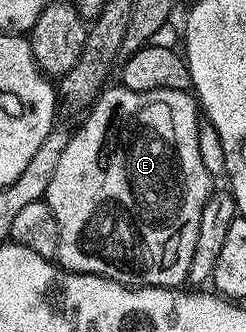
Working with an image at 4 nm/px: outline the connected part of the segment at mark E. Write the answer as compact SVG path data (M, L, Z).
M106 87L84 118L86 122L69 134L44 198L60 227L57 264L72 273L100 275L131 287L181 286L182 280L190 276L200 214L212 192L212 178L200 155L197 100L184 89L134 91Z

